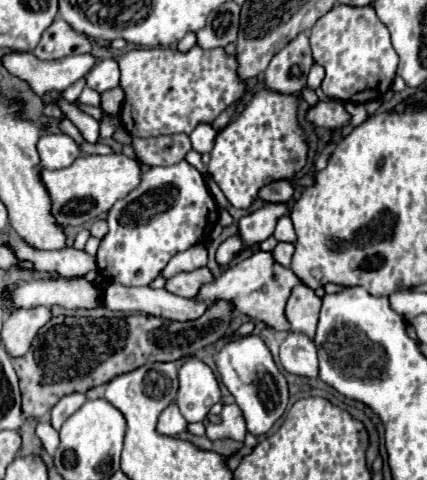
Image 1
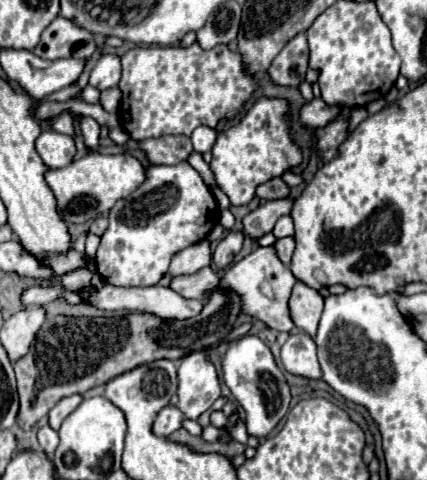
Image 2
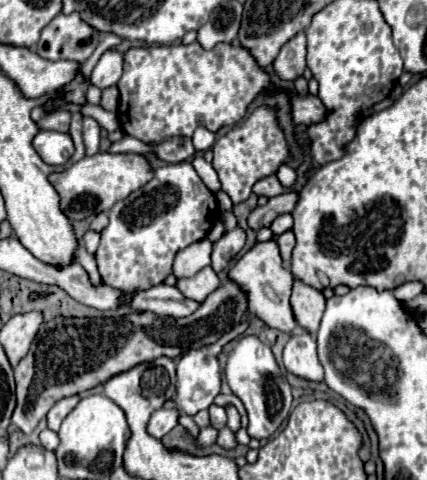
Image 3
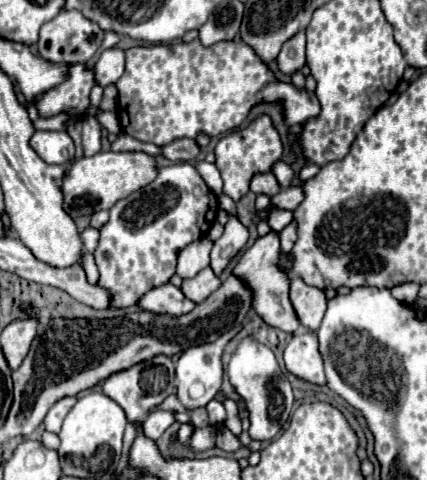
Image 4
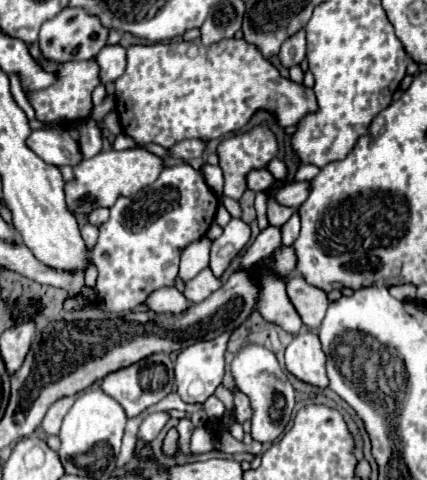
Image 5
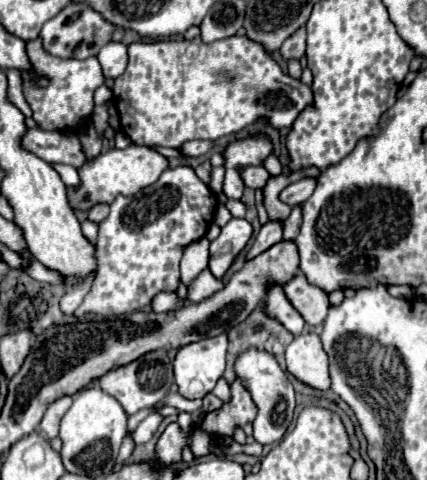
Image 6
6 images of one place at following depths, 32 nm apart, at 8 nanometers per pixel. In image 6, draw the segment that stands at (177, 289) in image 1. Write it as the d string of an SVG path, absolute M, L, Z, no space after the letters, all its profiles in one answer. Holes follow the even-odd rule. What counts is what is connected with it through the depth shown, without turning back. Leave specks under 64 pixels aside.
M206 268L196 276L196 280L192 280L188 284L188 300L190 302L202 302L208 296L212 296L214 292L218 292L220 288L222 288L222 282L218 278L214 278L212 272Z

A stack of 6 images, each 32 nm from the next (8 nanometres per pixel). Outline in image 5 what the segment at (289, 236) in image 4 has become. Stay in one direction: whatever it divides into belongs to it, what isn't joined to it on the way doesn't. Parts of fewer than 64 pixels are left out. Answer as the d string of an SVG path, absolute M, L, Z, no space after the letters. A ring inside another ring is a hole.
M294 212L292 220L288 220L288 224L284 224L284 228L282 228L282 246L292 246L298 232L300 232L300 218Z

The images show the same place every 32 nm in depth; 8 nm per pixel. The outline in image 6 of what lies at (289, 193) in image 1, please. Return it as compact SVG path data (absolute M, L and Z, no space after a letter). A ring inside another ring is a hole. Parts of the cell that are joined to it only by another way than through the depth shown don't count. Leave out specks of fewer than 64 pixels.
M260 166L260 168L246 168L242 172L242 176L244 176L244 184L248 188L252 188L252 190L262 190L266 186L268 178L270 178L270 174L268 174L268 170L264 166Z

